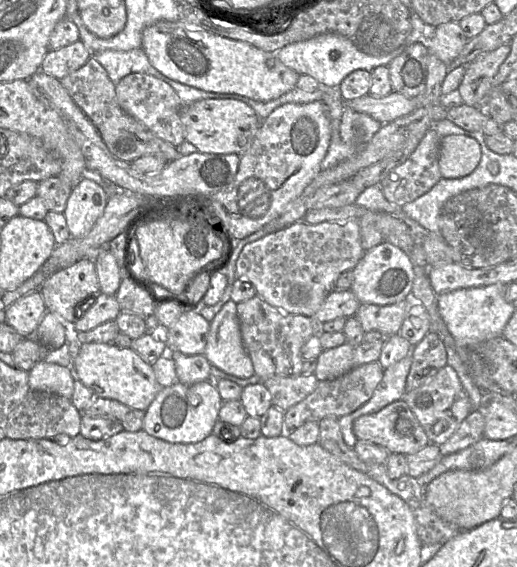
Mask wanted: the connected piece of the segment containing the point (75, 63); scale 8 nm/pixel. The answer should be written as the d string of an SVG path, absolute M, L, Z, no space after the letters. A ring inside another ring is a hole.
M81 40L56 49L45 55L40 70L59 80L81 68L92 56L92 52Z

